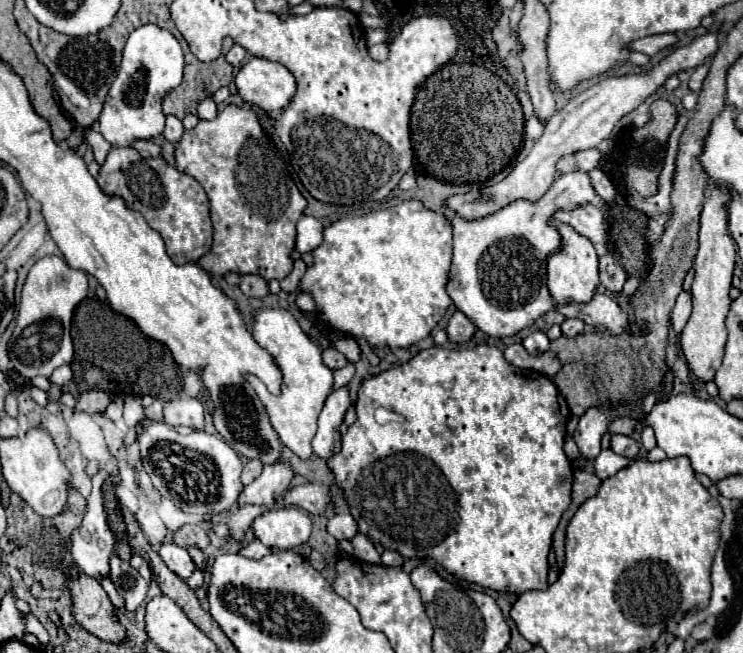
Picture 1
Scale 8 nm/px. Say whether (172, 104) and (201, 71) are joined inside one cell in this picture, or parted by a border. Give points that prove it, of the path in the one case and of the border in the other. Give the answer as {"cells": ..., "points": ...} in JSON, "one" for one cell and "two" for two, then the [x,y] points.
{"cells":"one","points":[[195,94]]}

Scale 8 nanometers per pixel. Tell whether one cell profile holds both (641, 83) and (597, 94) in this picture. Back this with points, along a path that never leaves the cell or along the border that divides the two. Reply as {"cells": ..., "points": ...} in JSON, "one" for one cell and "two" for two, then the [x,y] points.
{"cells":"one","points":[[619,92]]}

